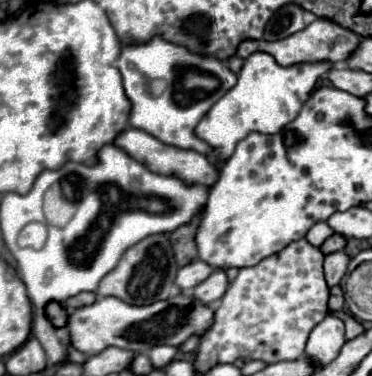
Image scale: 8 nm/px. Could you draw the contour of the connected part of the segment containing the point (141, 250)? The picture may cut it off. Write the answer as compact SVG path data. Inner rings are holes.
M153 234L137 242L135 246L131 246L131 250L123 254L119 266L101 280L97 294L121 298L131 306L147 306L157 300L167 300L171 296L175 276L177 276L177 264L173 258L169 238L165 234Z

